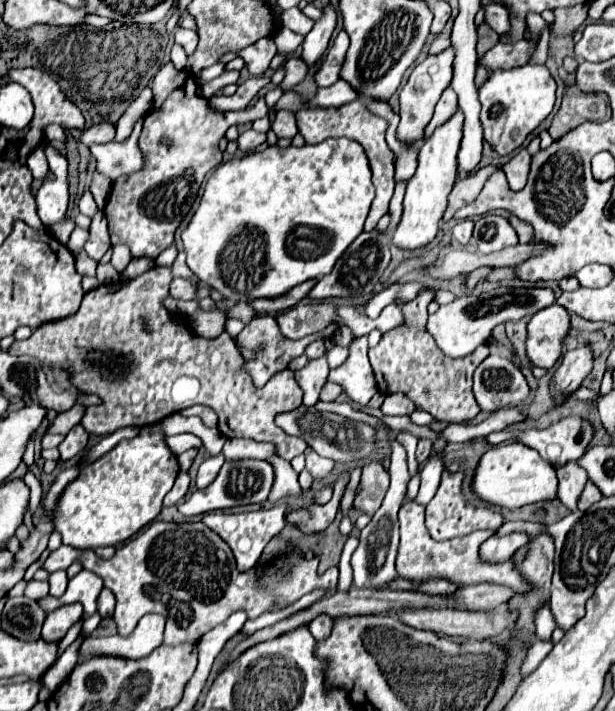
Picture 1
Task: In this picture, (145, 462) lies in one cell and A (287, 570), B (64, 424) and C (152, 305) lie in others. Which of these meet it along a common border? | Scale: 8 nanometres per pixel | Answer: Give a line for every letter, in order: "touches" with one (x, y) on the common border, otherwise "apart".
A: touches (78, 548)
B: apart
C: touches (149, 425)

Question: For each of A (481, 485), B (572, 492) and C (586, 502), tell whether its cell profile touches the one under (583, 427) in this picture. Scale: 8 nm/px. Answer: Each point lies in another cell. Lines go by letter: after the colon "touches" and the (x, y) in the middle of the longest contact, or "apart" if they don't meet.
A: touches (527, 446)
B: touches (567, 463)
C: apart

